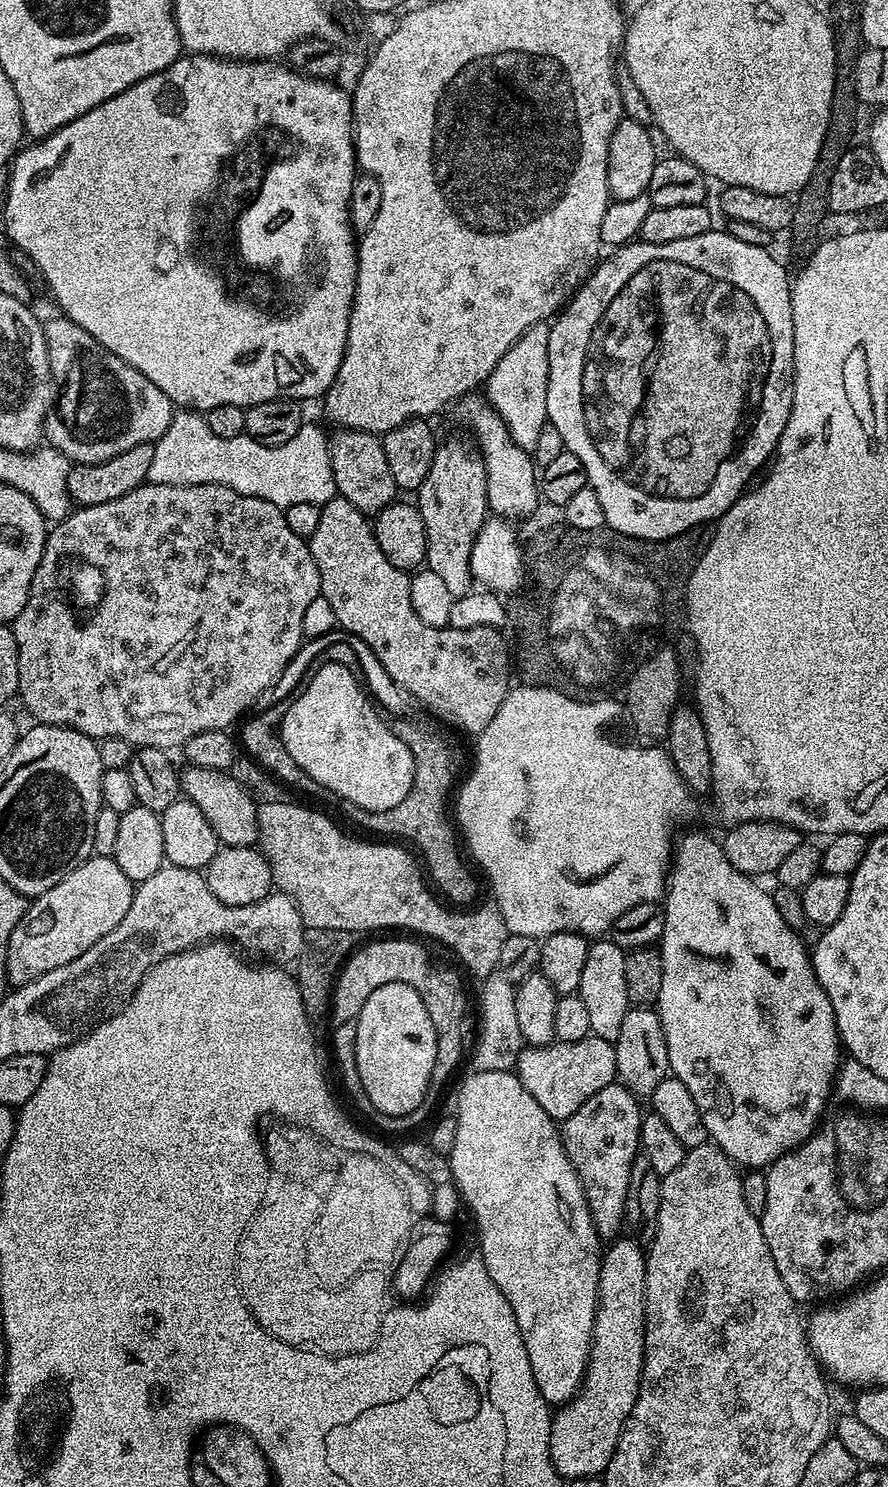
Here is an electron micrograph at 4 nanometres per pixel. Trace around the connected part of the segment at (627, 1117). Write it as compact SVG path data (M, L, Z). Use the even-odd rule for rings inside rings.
M613 1082L598 1090L594 1098L586 1098L586 1102L582 1102L582 1106L578 1106L578 1110L574 1110L574 1114L570 1114L570 1118L562 1124L564 1149L580 1176L592 1224L601 1238L616 1238L622 1232L630 1170L640 1152L642 1111L636 1104L639 1104L637 1097L632 1095L629 1088Z

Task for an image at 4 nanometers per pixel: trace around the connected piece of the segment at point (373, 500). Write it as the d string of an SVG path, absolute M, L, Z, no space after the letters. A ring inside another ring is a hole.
M353 428L331 433L332 469L339 495L353 504L359 512L375 514L397 499L398 489L394 474L390 474L390 462L386 462L383 439L370 432L359 432Z

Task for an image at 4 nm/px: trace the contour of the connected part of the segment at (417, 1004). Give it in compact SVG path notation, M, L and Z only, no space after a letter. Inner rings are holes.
M386 982L385 984L380 984L378 990L367 999L355 1022L358 1026L356 1048L358 1075L362 1080L362 1087L366 1090L367 1097L374 1104L374 1110L386 1115L404 1115L417 1109L426 1094L427 1087L430 1086L430 1074L434 1070L434 1062L436 1061L436 1031L434 1030L432 1013L426 1010L426 1006L422 1002L418 990L414 990L414 986L410 986L406 982Z

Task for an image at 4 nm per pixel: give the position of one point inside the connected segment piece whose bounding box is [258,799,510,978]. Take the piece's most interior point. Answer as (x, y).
(337, 882)

